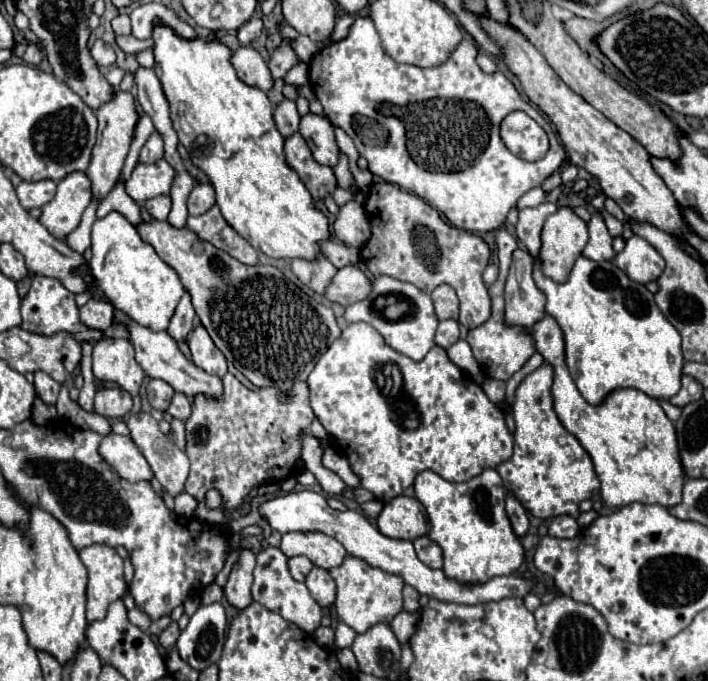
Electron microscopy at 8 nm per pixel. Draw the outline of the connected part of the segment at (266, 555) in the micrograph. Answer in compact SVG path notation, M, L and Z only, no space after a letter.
M267 547L257 555L257 567L253 571L253 601L261 603L263 607L279 613L283 619L295 623L297 627L301 627L307 633L313 633L319 623L321 623L321 607L317 605L317 601L311 597L309 589L305 587L305 583L299 583L291 577L289 567L287 567L287 557L275 549L275 547Z

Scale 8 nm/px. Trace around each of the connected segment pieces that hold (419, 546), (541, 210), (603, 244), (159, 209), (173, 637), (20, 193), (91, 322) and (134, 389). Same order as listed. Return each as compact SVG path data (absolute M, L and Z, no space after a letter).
M419 537L413 541L417 557L431 569L441 569L443 567L443 553L437 543L433 543L429 537Z
M541 203L537 207L527 207L519 211L519 221L517 221L517 237L527 245L529 253L533 257L537 257L537 251L541 247L541 227L545 223L545 219L555 213L557 207L555 203Z
M593 211L591 213L591 221L587 225L589 225L589 243L585 245L583 255L587 259L593 259L593 261L605 261L605 259L611 261L615 257L615 251L611 247L613 237L609 235L601 215Z
M159 195L159 197L153 197L145 203L145 209L149 211L149 215L157 221L167 221L169 217L169 209L171 209L171 201L167 195Z
M171 623L161 635L159 635L159 643L165 647L165 649L171 649L173 645L175 645L175 641L177 641L177 637L179 637L179 627L177 627L177 623Z
M21 181L17 187L17 197L21 201L21 205L25 209L33 209L33 207L43 207L45 203L49 203L55 195L55 181L37 181L37 183L27 183Z
M91 297L81 309L79 319L85 327L105 331L109 325L113 325L113 305L107 301L101 301L101 297Z
M127 339L97 341L93 347L93 373L99 381L113 381L133 397L139 395L145 377Z

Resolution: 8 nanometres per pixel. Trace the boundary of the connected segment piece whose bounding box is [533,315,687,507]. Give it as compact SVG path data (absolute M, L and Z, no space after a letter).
M545 315L533 327L535 349L555 367L553 399L555 413L563 427L573 433L591 455L595 473L601 481L601 497L609 507L625 507L629 503L657 503L673 507L681 503L685 485L685 469L677 457L677 435L659 401L639 389L617 389L601 405L589 405L575 387L567 365L563 333L551 315Z

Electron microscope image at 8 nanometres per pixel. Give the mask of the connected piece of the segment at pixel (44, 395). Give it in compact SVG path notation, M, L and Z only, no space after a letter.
M35 373L37 397L39 397L45 405L55 405L55 403L57 403L59 387L61 387L61 385L59 385L55 379L51 379L47 373Z

